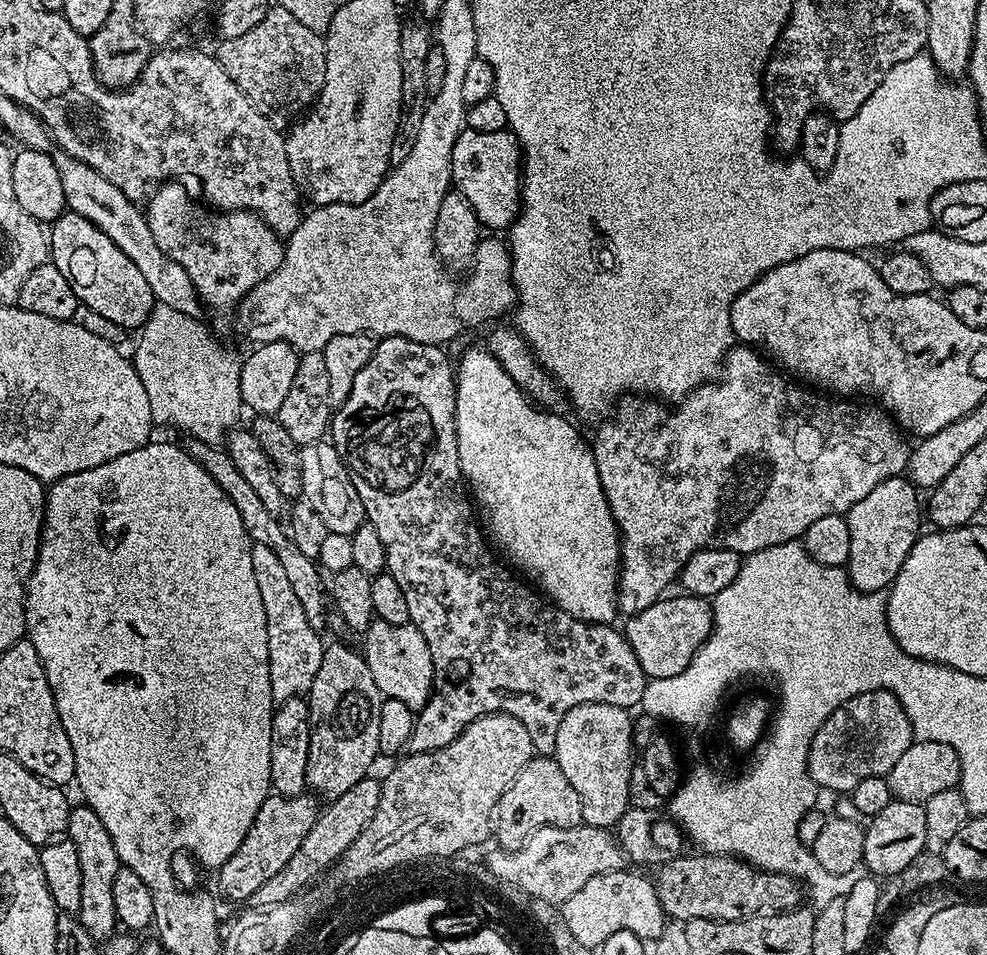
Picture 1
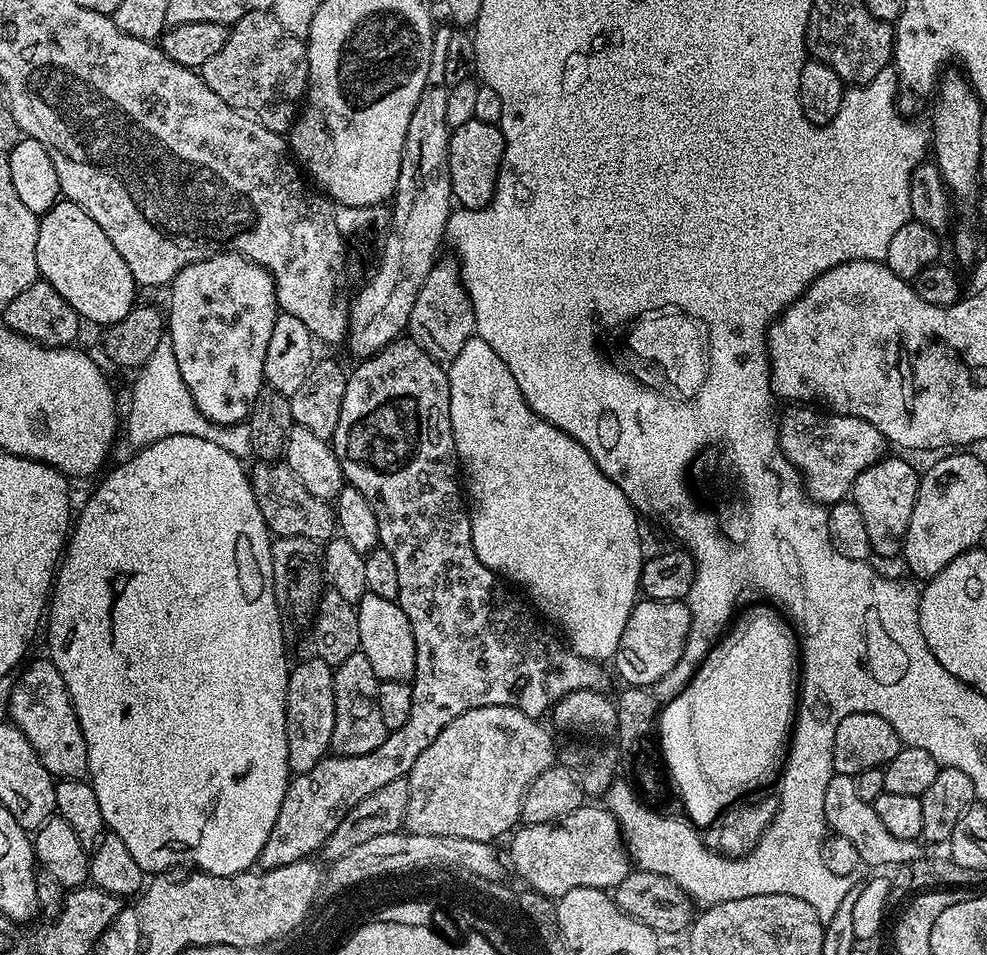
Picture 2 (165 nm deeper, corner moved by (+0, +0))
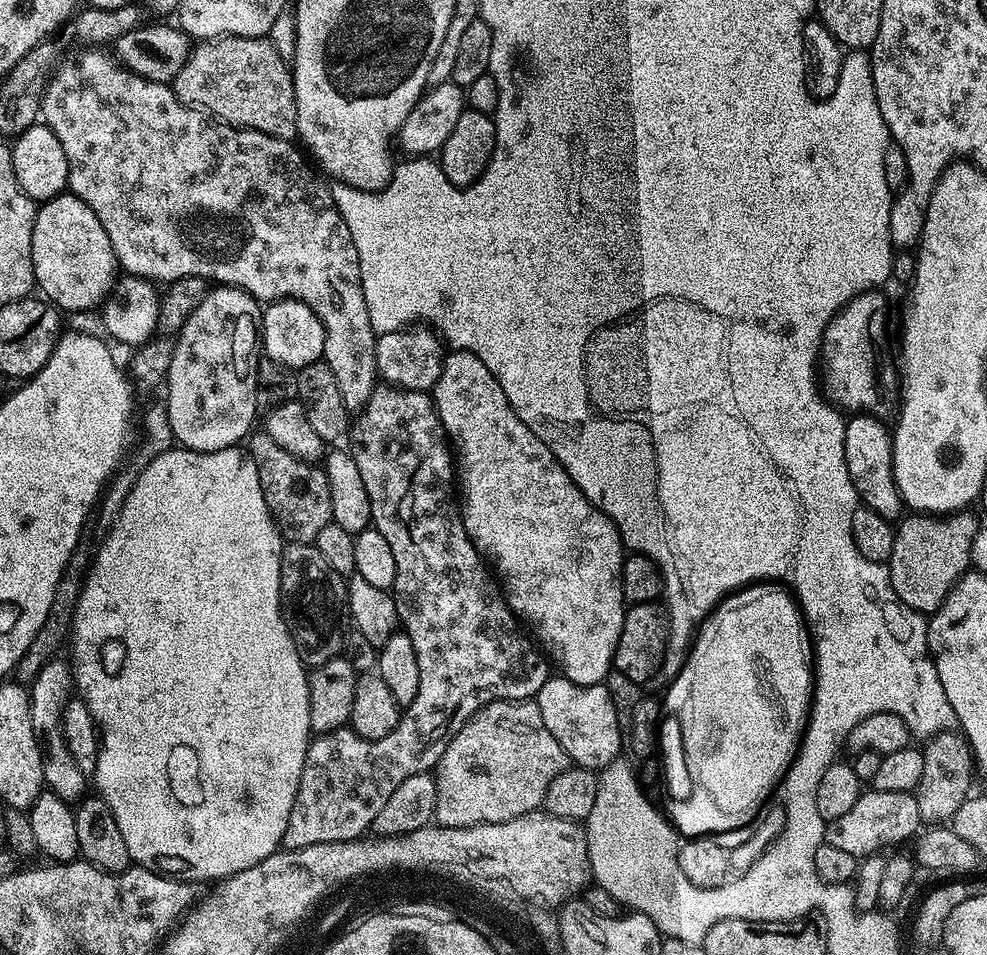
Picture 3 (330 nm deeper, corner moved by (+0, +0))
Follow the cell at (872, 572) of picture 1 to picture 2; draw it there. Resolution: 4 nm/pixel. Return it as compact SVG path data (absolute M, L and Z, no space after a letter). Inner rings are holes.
M891 456L878 460L866 470L862 470L852 483L850 493L852 503L858 506L866 522L866 534L870 534L870 546L877 557L892 556L895 552L897 555L901 551L910 522L910 510L914 510L914 498L920 485L918 472L915 472L906 461Z

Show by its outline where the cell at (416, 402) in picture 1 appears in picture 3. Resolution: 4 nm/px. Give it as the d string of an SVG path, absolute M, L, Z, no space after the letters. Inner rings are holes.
M377 386L372 391L372 396L368 399L368 404L363 412L351 421L351 440L350 451L352 457L354 462L358 462L358 471L362 473L362 482L366 482L366 494L370 494L372 524L378 530L378 534L382 534L382 538L386 538L386 542L390 542L390 551L394 554L396 577L391 591L396 597L396 609L400 615L399 623L402 625L402 630L410 638L410 642L414 642L414 654L418 654L418 670L420 671L418 698L414 698L414 702L410 702L410 706L403 709L398 726L394 726L394 730L390 730L390 734L386 734L386 738L363 740L357 732L352 731L351 727L345 726L336 732L325 732L317 735L309 743L306 762L302 766L302 778L298 786L298 794L294 798L294 806L290 810L290 822L286 822L283 847L287 850L298 850L322 842L361 839L371 829L374 818L378 818L378 810L382 810L382 806L386 806L386 802L390 802L390 794L394 794L394 790L398 790L398 786L402 786L402 782L406 782L406 778L414 778L414 774L422 774L423 772L431 773L435 769L436 763L442 758L446 746L450 746L454 734L458 734L458 730L462 730L462 726L474 713L480 711L484 705L491 704L493 700L519 702L535 697L550 677L550 671L548 671L549 661L546 659L545 653L531 639L528 641L524 637L525 629L518 623L516 613L509 608L501 585L494 579L493 573L486 567L485 561L466 534L464 518L457 501L456 504L452 501L451 484L452 480L454 484L454 456L446 443L446 433L440 421L440 415L436 413L436 406L431 395L428 392L415 392L409 388Z

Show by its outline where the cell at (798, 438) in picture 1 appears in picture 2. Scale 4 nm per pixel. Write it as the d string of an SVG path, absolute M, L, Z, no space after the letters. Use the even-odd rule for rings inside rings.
M792 406L778 420L780 450L804 477L804 489L817 504L831 506L851 493L852 483L862 470L885 459L884 436L870 422L853 416L837 416L812 406Z

